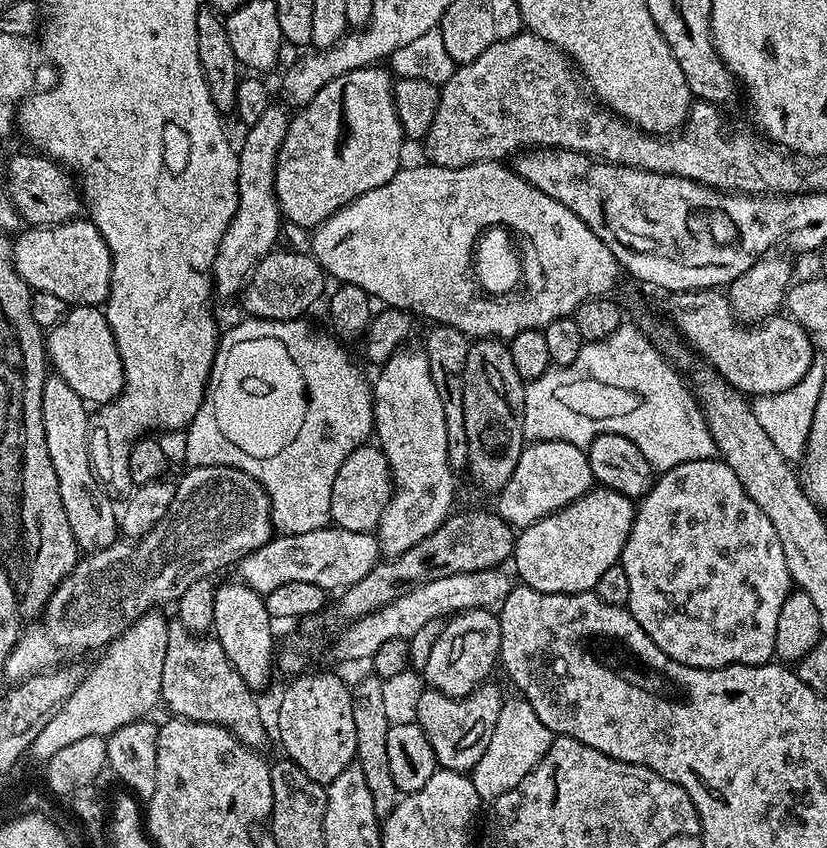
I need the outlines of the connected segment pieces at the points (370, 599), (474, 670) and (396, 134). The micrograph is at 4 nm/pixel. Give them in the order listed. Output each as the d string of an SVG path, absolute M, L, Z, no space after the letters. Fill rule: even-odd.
M495 511L458 512L449 515L448 519L442 522L442 526L434 530L434 534L410 546L410 550L376 563L370 574L366 574L366 578L343 589L339 593L341 621L357 620L367 612L394 602L401 590L434 582L434 578L450 578L450 574L459 572L500 568L503 560L513 555L517 533L512 525L497 516Z
M467 608L464 612L455 613L443 625L440 637L430 651L425 668L422 671L425 685L431 691L441 692L447 696L465 696L475 690L479 684L485 683L492 672L492 667L497 667L500 659L500 617L495 611L486 608Z
M384 66L350 70L326 82L316 97L289 119L286 138L282 138L276 159L276 197L287 223L289 220L300 228L314 230L339 208L366 194L366 190L386 186L386 182L390 182L390 178L400 171L400 155L404 152L406 137L394 106L393 83L393 73Z

